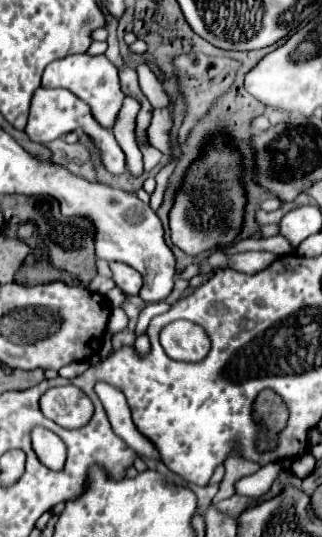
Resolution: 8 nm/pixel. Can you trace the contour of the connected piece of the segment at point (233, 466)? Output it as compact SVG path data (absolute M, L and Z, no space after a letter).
M230 457L230 459L226 459L224 465L220 465L216 468L214 474L224 474L224 479L222 479L214 503L232 497L232 495L236 493L236 491L234 491L235 483L245 476L256 473L256 471L260 469L260 465L250 463L250 461L242 459L241 457L238 458L239 459L236 459L236 457Z

